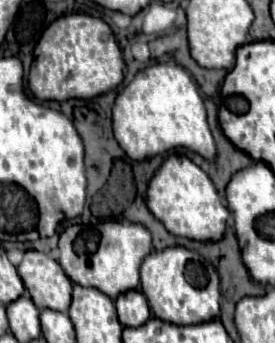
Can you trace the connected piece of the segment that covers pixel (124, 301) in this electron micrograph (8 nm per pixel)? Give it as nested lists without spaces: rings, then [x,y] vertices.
[[[130,290],[116,298],[118,320],[122,326],[142,326],[150,318],[150,306],[142,292]]]

